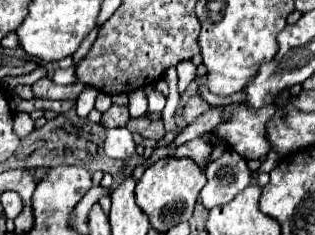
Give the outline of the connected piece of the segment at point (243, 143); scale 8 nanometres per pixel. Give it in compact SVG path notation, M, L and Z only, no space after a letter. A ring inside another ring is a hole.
M274 105L260 109L260 113L248 113L248 109L236 109L232 121L226 121L216 129L228 137L228 147L236 149L244 159L262 159L268 155L270 145L264 137L264 125L272 119Z

